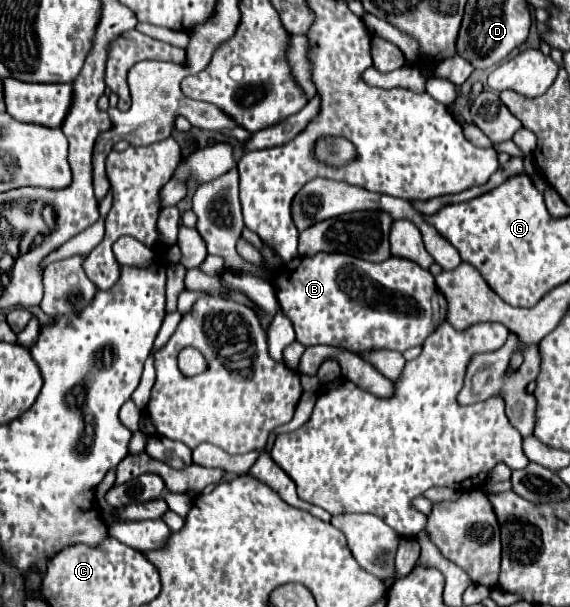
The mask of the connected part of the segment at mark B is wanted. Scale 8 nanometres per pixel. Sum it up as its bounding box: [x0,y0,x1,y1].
[273,252,447,352]

